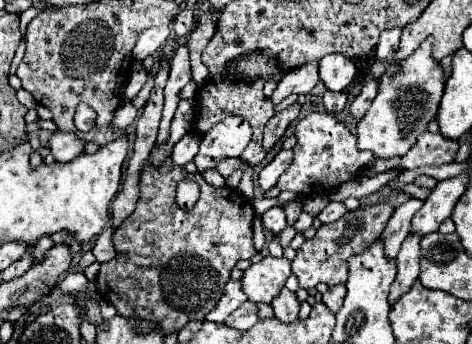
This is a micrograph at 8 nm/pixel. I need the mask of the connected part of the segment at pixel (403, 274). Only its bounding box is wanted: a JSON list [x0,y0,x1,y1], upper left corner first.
[389,236,421,304]

